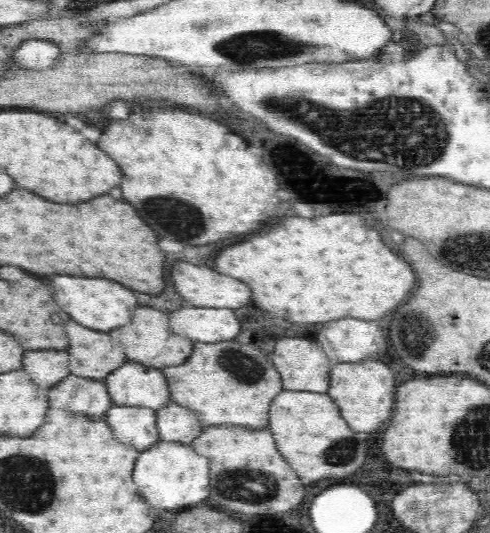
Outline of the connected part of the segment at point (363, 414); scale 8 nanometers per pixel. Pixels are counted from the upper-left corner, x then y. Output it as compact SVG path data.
M379 359L361 360L357 363L336 363L330 367L330 385L327 391L335 405L341 410L341 417L353 431L371 433L381 427L383 421L393 415L395 403L395 375L390 363Z

